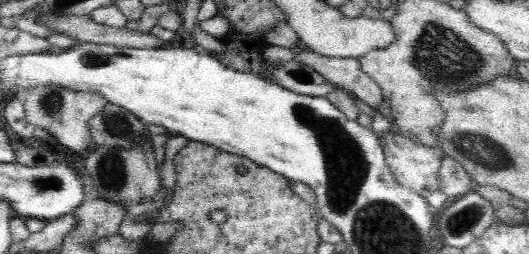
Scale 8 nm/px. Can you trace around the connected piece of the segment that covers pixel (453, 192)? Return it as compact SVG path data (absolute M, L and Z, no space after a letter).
M451 156L442 158L441 168L438 172L439 189L450 199L459 198L470 191L469 186L473 183L471 177L461 164Z

